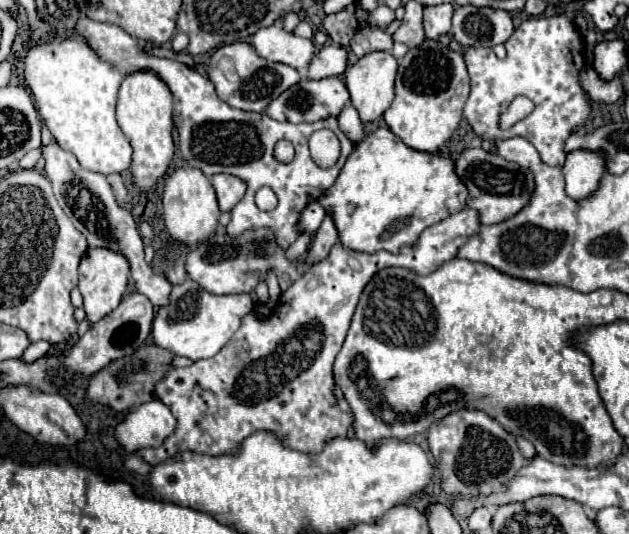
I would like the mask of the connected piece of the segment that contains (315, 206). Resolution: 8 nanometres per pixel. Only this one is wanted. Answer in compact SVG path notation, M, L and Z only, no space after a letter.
M313 201L307 205L307 209L301 213L301 219L299 219L299 229L301 231L309 231L309 233L315 233L319 227L321 227L321 221L325 217L325 209L321 203Z

